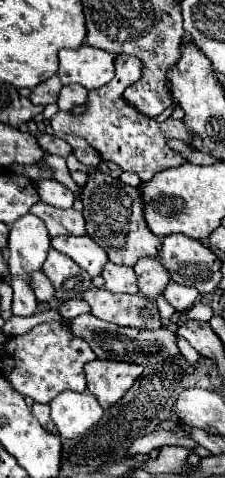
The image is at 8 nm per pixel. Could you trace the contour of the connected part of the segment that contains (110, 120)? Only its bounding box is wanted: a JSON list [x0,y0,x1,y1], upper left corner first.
[50,56,190,182]

